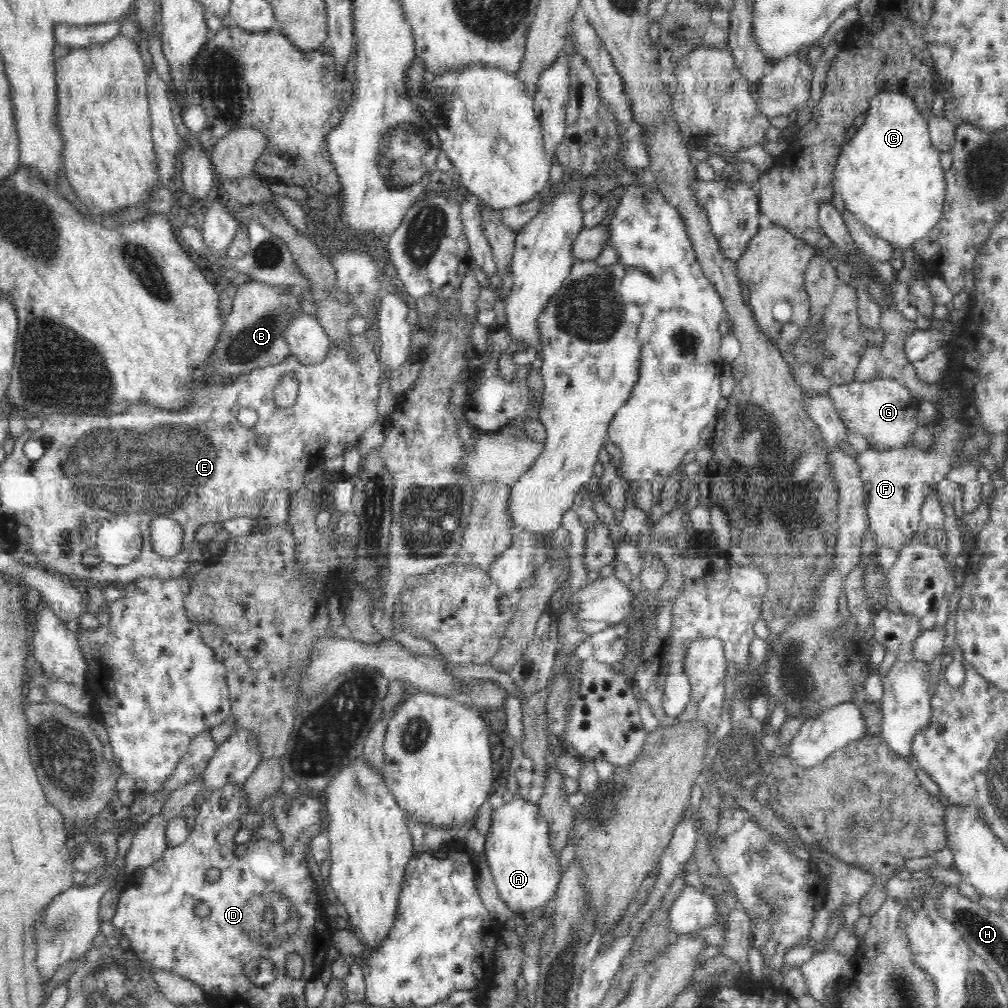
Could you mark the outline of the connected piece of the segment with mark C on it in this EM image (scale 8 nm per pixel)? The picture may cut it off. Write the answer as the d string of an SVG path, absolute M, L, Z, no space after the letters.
M881 90L869 104L864 123L841 148L833 172L833 188L845 202L845 208L856 215L878 238L894 247L912 246L927 236L940 220L948 186L940 155L929 137L927 120L918 112L912 97L904 93Z

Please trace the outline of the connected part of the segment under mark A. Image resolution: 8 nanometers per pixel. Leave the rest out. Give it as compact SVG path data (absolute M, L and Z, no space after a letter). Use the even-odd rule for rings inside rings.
M522 795L500 804L493 810L492 822L485 837L483 853L500 899L519 914L546 906L554 898L562 874L559 871L559 856L555 856L549 847L548 823L540 816L538 805Z

